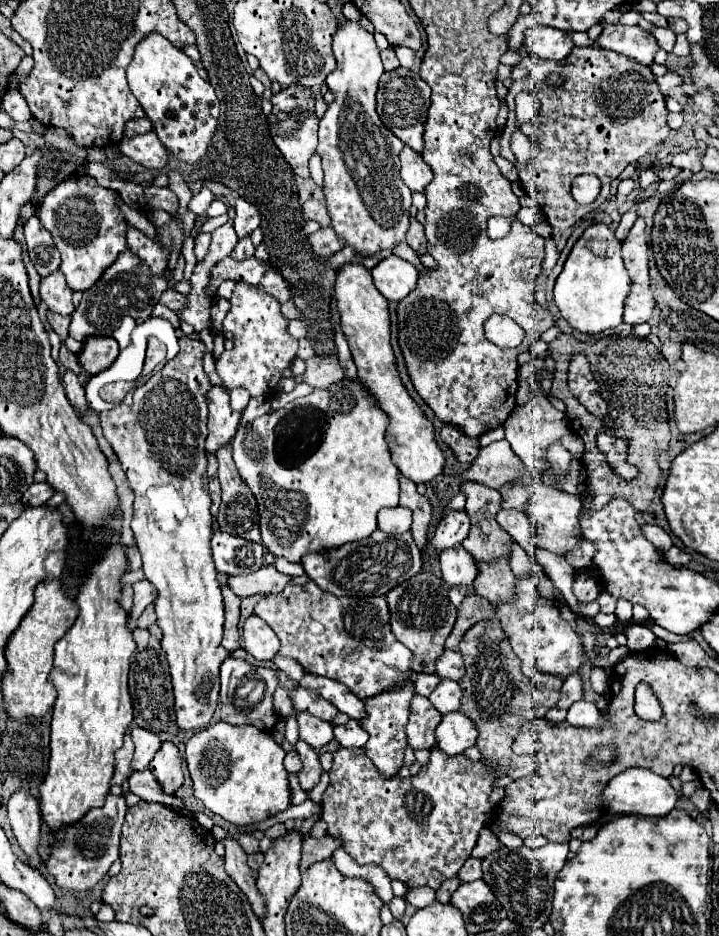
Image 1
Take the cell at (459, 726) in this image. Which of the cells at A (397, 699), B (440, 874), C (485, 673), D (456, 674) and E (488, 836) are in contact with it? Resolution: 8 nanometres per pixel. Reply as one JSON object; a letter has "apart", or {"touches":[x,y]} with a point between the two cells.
{"A":"apart","B":{"touches":[447,754]},"C":{"touches":[473,723]},"D":"apart","E":"apart"}

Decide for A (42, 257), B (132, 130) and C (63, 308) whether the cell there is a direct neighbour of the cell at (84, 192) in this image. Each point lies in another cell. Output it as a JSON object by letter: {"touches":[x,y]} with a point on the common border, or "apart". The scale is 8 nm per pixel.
{"A":{"touches":[52,239]},"B":"apart","C":{"touches":[65,279]}}

